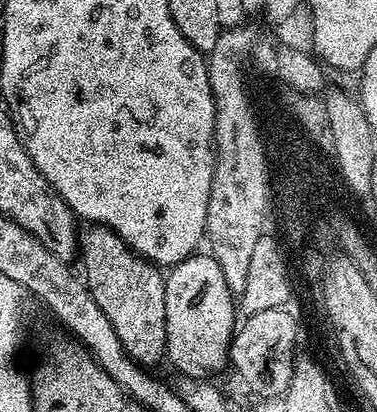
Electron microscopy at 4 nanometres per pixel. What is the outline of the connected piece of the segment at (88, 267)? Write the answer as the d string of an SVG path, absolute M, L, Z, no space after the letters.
M93 225L79 239L79 260L85 266L83 280L111 327L118 334L127 356L145 369L166 358L167 305L162 268L137 255L111 228Z

